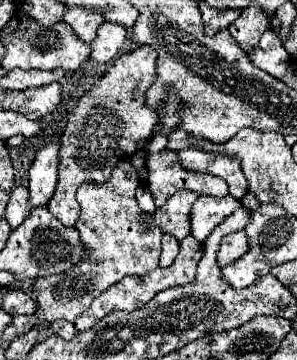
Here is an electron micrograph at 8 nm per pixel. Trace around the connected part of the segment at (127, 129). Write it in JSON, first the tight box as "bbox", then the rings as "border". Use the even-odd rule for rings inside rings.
{"bbox":[47,45,157,227],"border":[[[149,45],[137,47],[135,51],[129,53],[121,53],[117,57],[117,61],[107,69],[107,73],[79,99],[77,107],[71,111],[69,115],[69,123],[65,127],[65,133],[61,135],[61,163],[59,163],[59,181],[57,181],[57,189],[51,197],[51,201],[47,203],[49,211],[67,227],[73,227],[75,221],[79,219],[79,203],[75,201],[75,191],[79,189],[81,183],[85,181],[95,181],[95,183],[105,183],[115,167],[115,163],[119,159],[127,159],[129,155],[133,155],[135,151],[143,149],[147,145],[147,141],[153,135],[153,127],[157,123],[157,113],[147,107],[147,89],[151,87],[151,83],[155,81],[157,75],[157,55],[155,49]]]}

